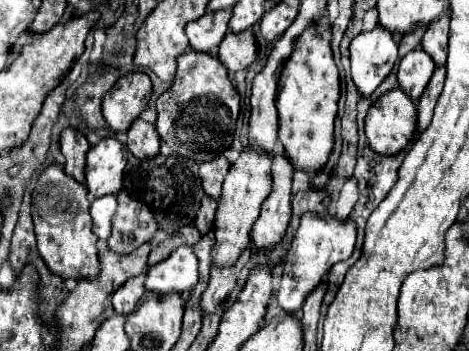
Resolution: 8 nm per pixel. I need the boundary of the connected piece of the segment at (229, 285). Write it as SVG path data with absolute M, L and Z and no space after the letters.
M213 267L211 269L211 281L201 297L203 313L213 313L225 303L225 299L229 297L229 293L235 287L235 277L237 277L235 267L231 267L231 269Z

